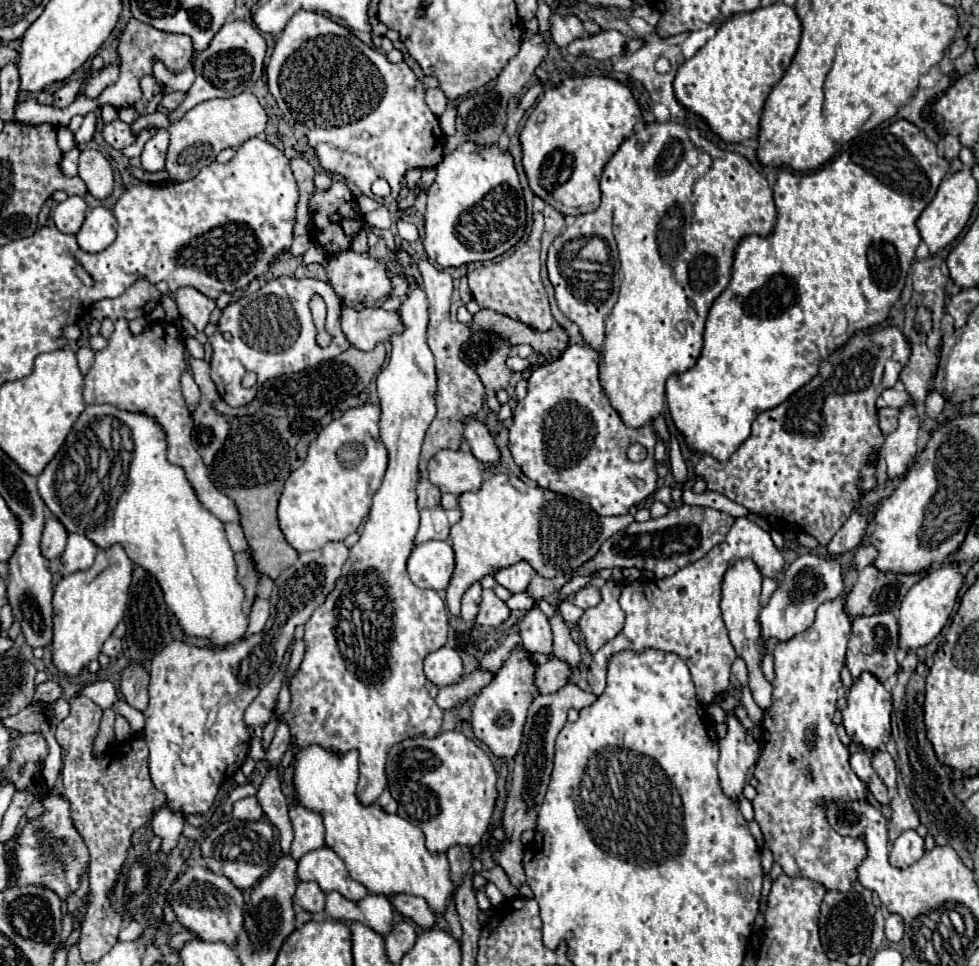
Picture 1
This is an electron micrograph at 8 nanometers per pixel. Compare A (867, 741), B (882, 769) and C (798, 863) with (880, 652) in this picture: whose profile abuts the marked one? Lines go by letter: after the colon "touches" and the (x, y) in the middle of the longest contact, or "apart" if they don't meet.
A: touches (872, 675)
B: apart
C: touches (847, 642)

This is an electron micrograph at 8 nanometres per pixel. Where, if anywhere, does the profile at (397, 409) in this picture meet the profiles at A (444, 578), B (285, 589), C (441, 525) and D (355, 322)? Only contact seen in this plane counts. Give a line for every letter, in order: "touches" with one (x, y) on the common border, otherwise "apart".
A: touches (411, 578)
B: touches (333, 589)
C: touches (418, 527)
D: touches (403, 326)

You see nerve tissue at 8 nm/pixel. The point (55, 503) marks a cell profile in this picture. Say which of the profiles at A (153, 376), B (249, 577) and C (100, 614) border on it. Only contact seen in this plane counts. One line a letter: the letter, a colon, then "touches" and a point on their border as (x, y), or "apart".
A: touches (166, 453)
B: touches (241, 584)
C: touches (123, 548)

